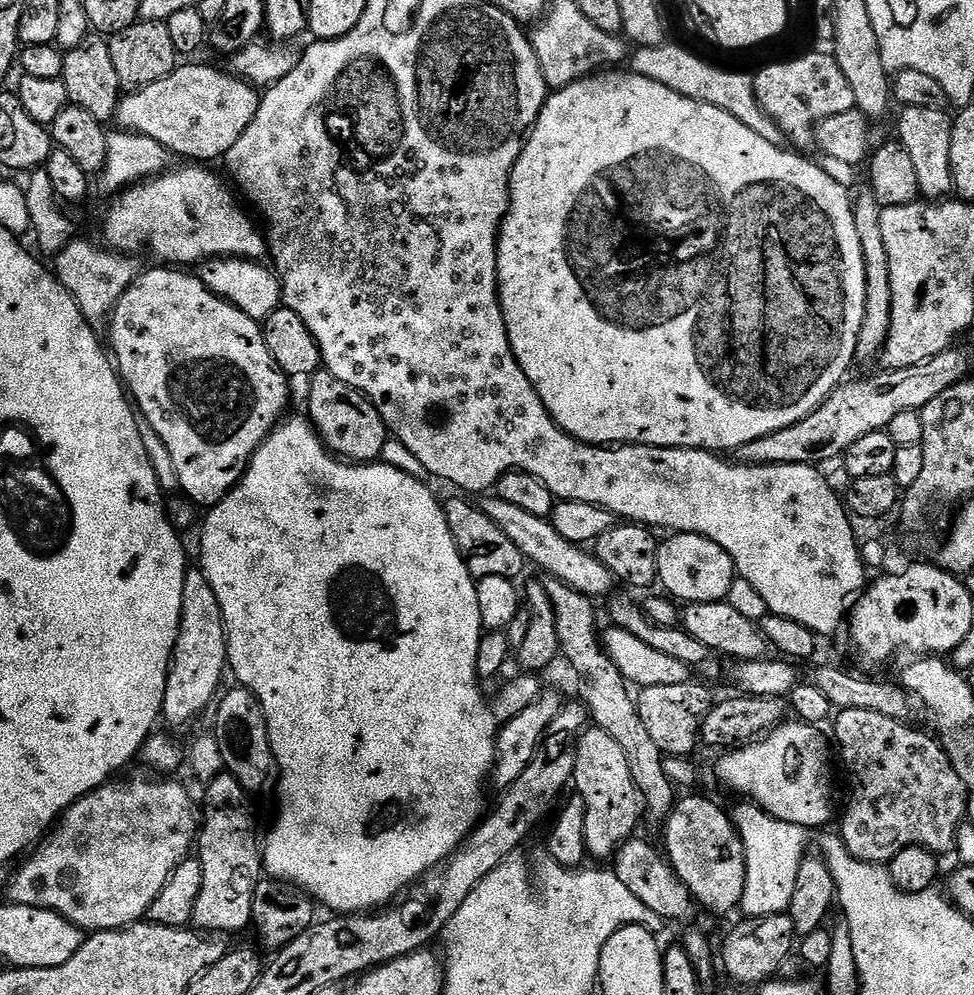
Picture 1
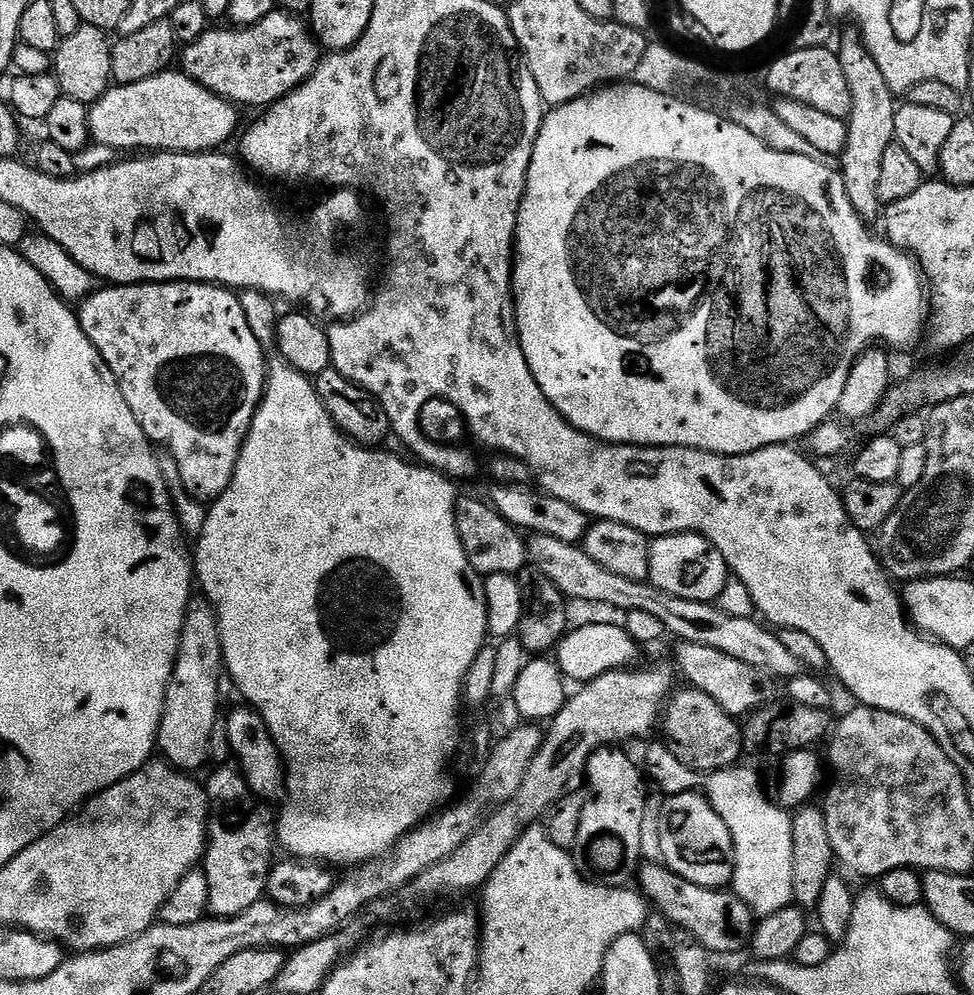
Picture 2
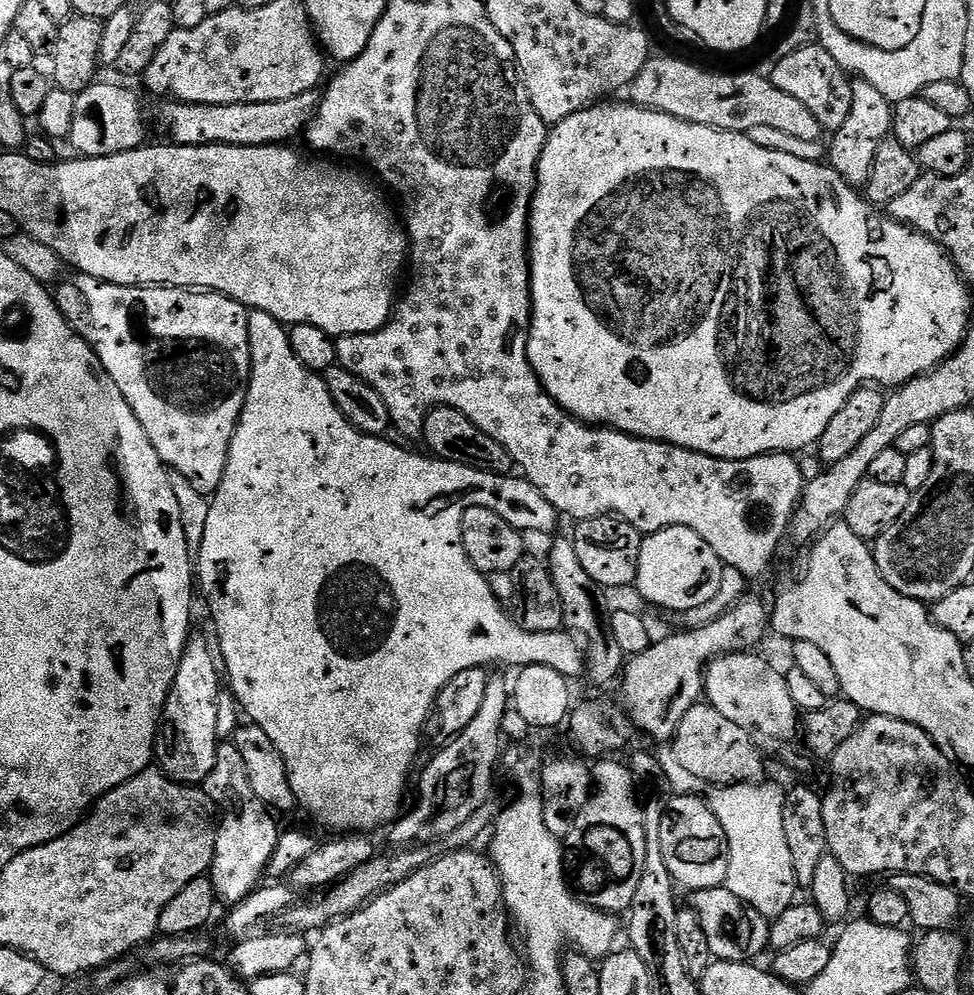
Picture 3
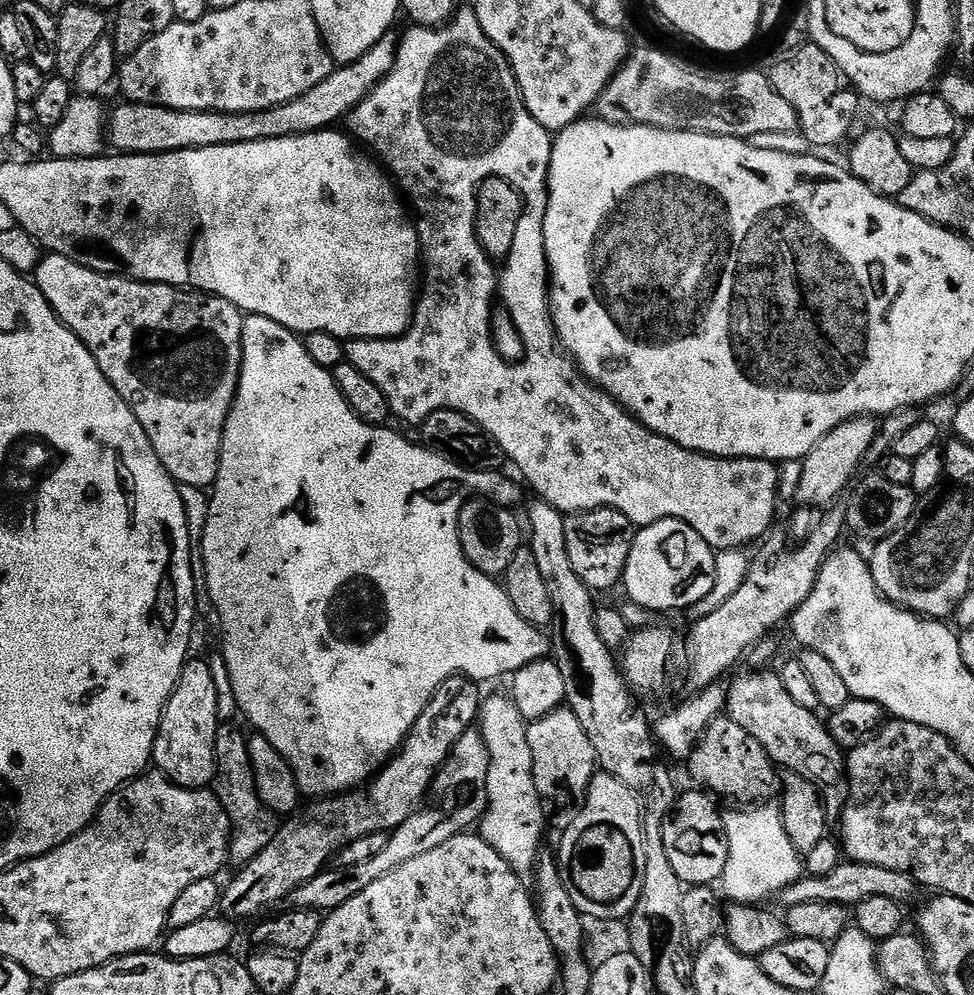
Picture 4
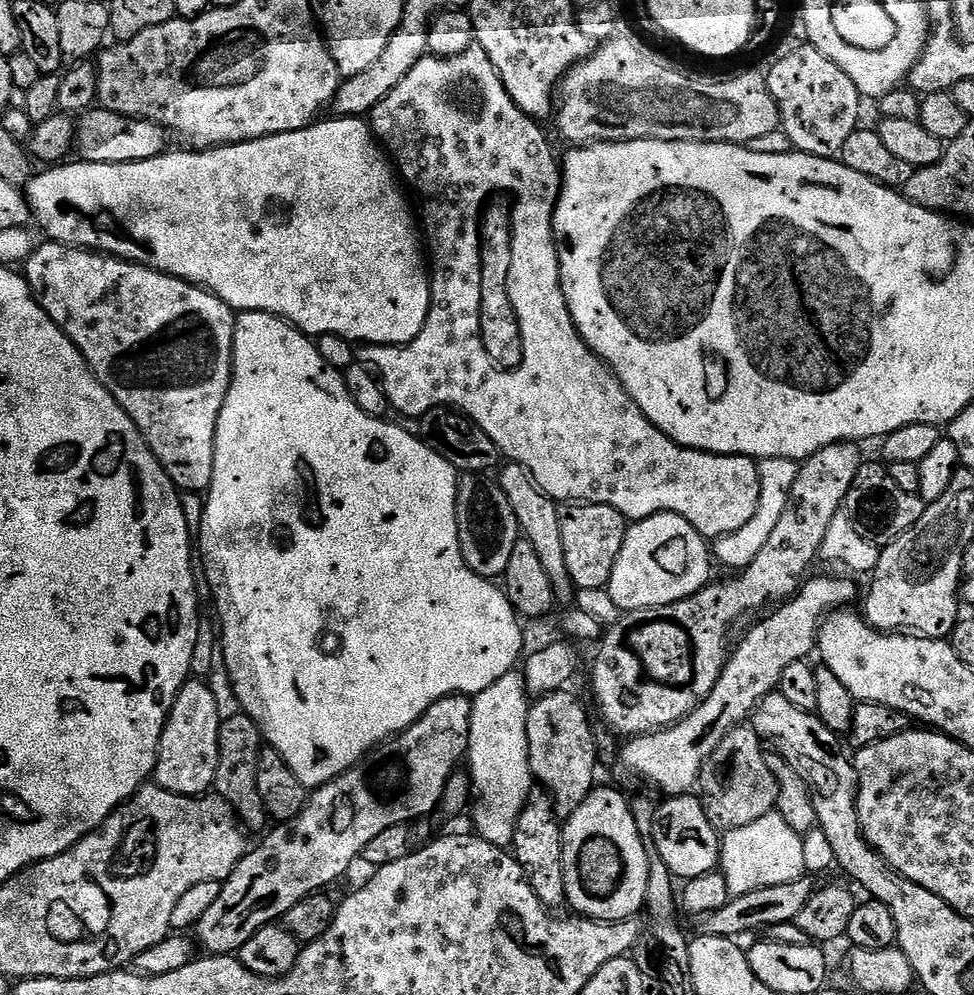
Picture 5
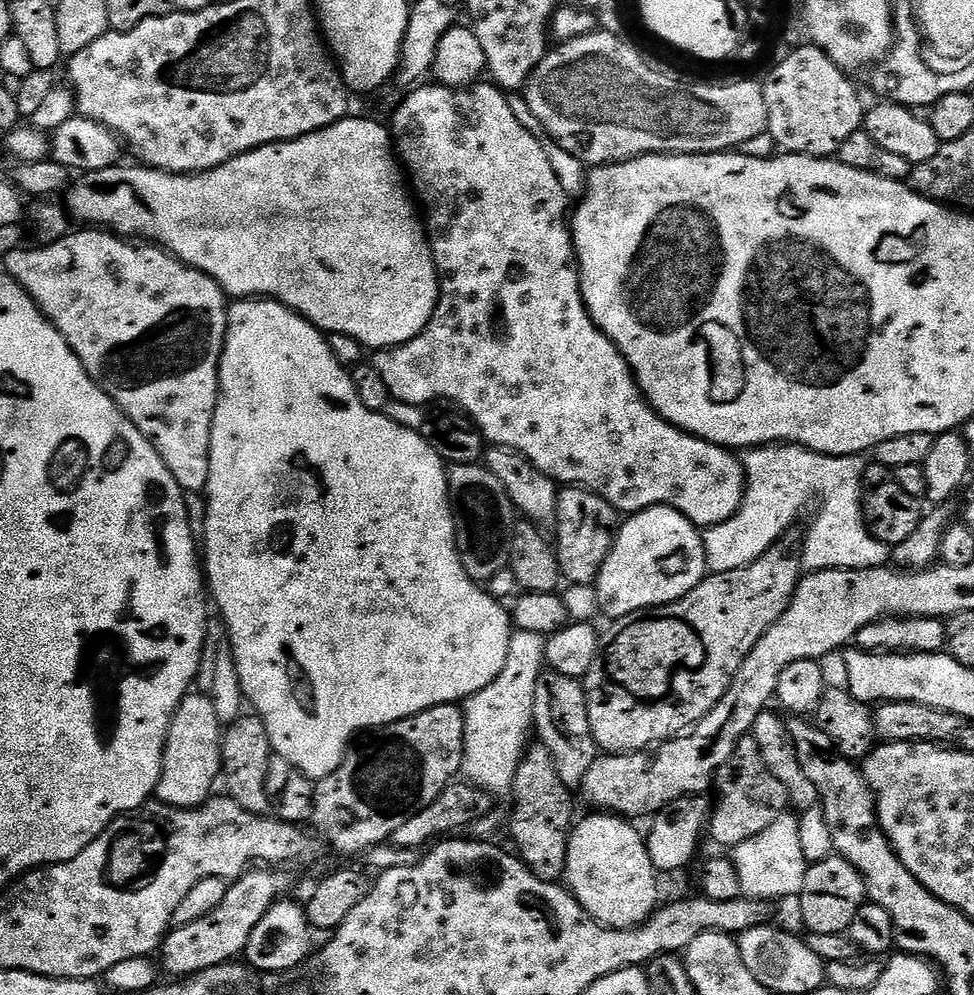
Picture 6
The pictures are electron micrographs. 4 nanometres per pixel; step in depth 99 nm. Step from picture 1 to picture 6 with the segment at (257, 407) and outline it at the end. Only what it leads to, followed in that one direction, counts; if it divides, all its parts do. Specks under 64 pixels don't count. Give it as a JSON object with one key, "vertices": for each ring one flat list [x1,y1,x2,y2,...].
{"vertices":[[72,230,61,240,55,240,53,244,36,246,40,248,27,248,27,246,16,248,2,262,3,271,23,286,28,297,39,306,41,314,59,330,62,338,66,338,66,342,74,350,74,354,82,362,82,366,92,375,92,379,128,415,134,422,134,426,138,426,138,430,142,430,142,434,154,446,154,450,158,450,162,462,166,462,166,470,170,470,170,474,174,474,174,482,178,482,182,491,185,494,203,493,207,489,210,478,210,434,216,413,216,402,220,398,220,359,224,353,224,339,228,333,230,304,226,299,226,293,214,278,184,264,151,242,129,242,125,237,107,230,80,231,84,232]]}

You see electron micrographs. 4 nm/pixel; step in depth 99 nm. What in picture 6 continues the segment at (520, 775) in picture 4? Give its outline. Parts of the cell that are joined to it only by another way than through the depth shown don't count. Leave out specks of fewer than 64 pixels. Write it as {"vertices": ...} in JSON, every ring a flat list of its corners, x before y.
{"vertices":[[519,630,513,631,506,666,502,674,478,694,463,701,464,766,462,776,467,783,488,792,493,798,507,797,514,786,518,766,529,747,528,732,533,731,532,707,538,678,546,670,545,637]]}

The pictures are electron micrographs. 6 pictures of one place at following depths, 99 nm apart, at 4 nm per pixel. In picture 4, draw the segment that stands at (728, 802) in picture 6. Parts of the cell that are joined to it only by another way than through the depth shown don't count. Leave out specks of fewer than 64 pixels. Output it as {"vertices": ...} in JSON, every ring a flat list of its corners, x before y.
{"vertices":[[721,714,700,737,686,761,688,772,697,780,701,789,707,790,713,797,725,796,728,800,737,800,740,806,760,806,777,795,778,768,772,759,738,726,738,722,729,720]]}

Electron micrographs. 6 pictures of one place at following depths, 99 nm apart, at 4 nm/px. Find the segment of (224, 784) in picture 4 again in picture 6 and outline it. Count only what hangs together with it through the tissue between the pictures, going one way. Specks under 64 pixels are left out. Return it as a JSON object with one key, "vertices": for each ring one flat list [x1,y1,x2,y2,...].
{"vertices":[[243,714,232,724,227,725,223,729,222,739,220,742,220,763,222,765,222,784,225,784,227,796,234,802,238,802,238,806,242,806,242,810,246,810,255,816,267,816,272,811,272,803,270,802,270,794,266,792,266,776,274,753,272,751,272,743,266,734,266,726,262,722,262,718,255,714]]}

